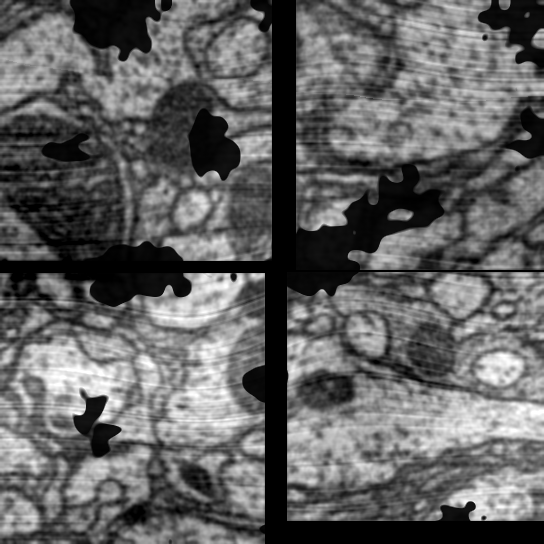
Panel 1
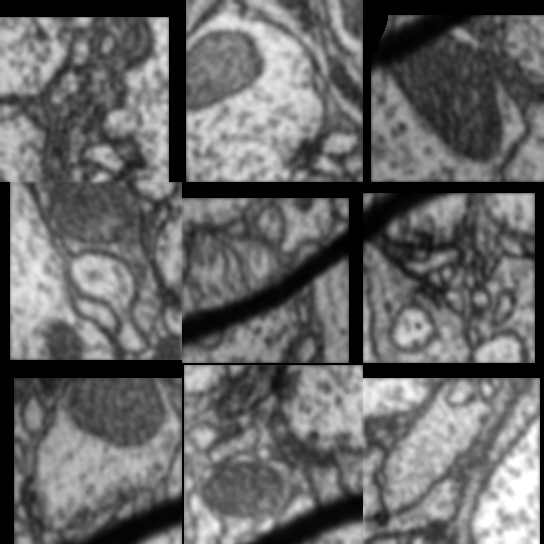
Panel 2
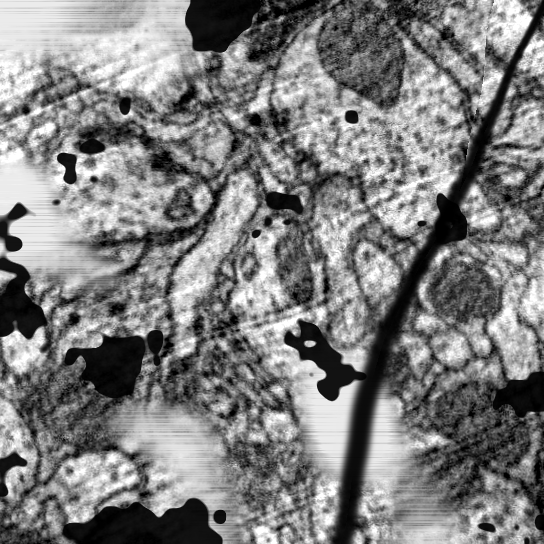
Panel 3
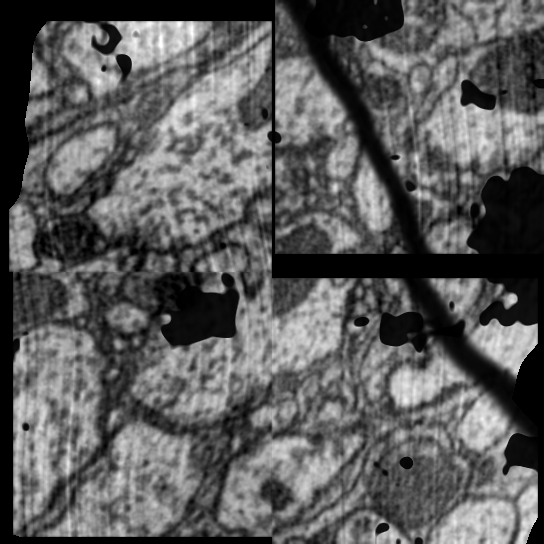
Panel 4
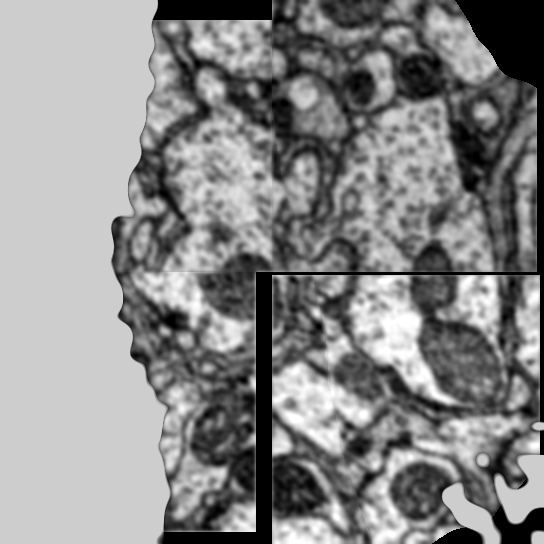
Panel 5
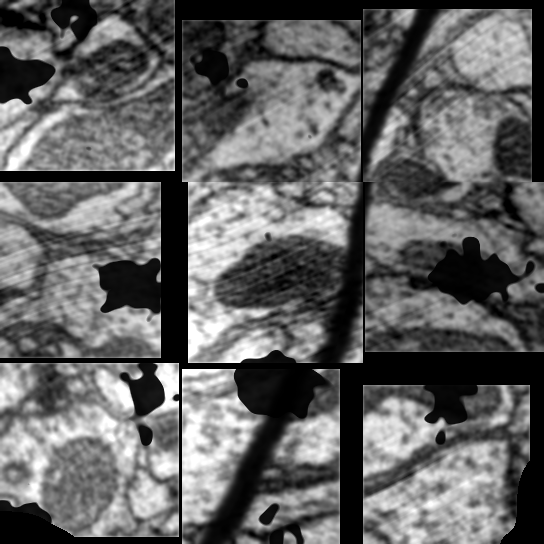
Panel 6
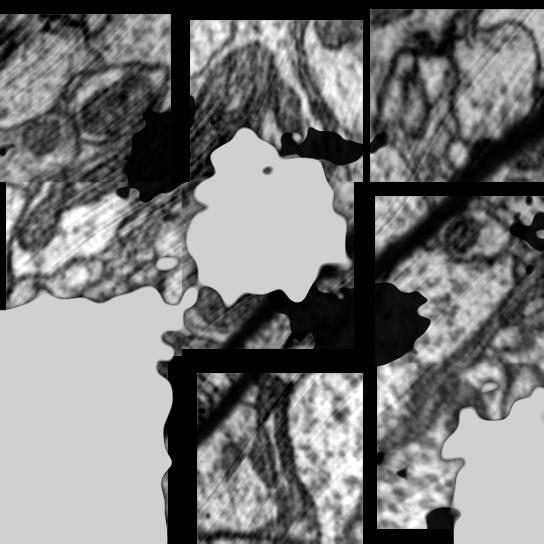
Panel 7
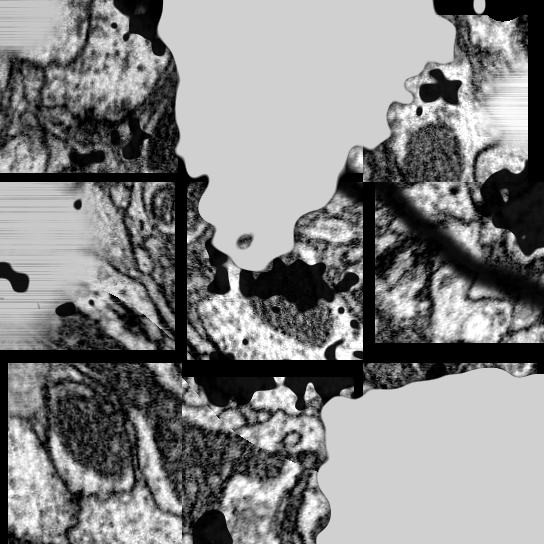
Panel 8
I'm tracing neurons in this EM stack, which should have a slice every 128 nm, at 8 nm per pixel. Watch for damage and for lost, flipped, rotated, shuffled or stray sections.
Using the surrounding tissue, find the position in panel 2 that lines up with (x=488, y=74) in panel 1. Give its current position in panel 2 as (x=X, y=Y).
(x=207, y=118)

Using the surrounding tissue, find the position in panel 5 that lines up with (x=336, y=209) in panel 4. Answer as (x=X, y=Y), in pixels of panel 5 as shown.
(x=280, y=343)

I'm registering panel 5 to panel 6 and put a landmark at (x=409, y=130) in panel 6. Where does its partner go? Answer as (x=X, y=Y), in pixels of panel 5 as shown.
(x=210, y=505)

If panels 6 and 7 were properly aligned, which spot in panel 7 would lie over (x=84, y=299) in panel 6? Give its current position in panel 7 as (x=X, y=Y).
(x=389, y=202)

